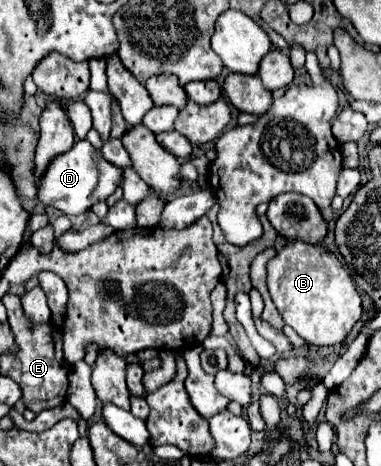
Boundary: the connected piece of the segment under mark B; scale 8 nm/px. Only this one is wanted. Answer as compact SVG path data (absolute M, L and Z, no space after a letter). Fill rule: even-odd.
M291 240L267 262L269 294L283 316L303 340L315 346L333 346L345 340L361 318L361 296L339 258L319 244Z

